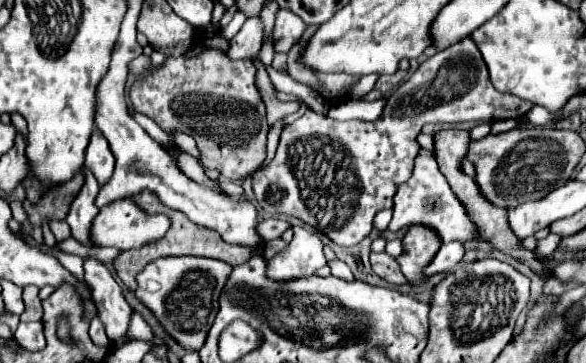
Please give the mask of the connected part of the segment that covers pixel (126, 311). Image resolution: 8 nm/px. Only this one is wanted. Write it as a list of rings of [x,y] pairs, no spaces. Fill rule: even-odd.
[[[89,257],[85,259],[85,283],[91,287],[91,295],[95,299],[99,319],[105,325],[107,337],[111,341],[111,347],[121,347],[129,341],[129,315],[133,315],[133,309],[125,301],[121,287],[111,277],[109,269]]]

